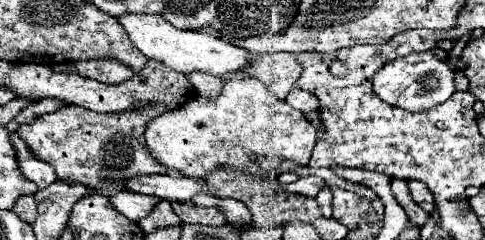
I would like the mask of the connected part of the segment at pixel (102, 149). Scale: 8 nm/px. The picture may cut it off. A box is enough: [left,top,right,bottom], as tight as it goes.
[17,103,175,197]

